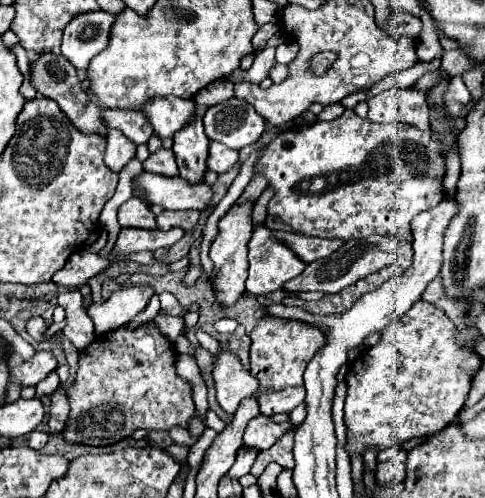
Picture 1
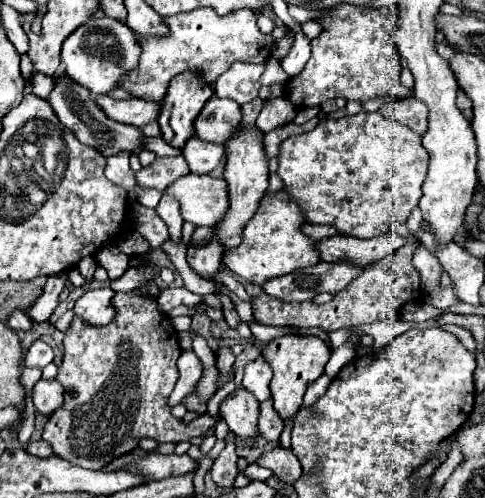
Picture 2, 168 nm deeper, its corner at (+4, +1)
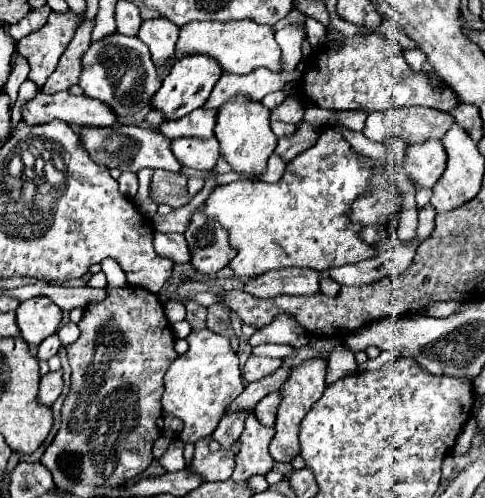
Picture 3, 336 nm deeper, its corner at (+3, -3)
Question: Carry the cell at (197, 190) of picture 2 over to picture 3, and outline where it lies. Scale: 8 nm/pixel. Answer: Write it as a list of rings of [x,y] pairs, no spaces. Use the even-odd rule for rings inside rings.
[[[326,126],[322,128],[320,138],[312,148],[308,148],[306,152],[298,154],[292,162],[288,162],[284,176],[276,184],[238,180],[216,186],[210,192],[210,196],[204,200],[202,212],[204,216],[218,220],[228,232],[230,244],[236,250],[236,256],[228,264],[232,272],[240,278],[256,278],[268,271],[292,268],[292,266],[324,272],[330,266],[352,264],[374,256],[372,246],[358,240],[358,232],[362,230],[362,226],[352,224],[348,220],[350,204],[366,190],[370,178],[368,162],[370,158],[356,154],[334,128]]]

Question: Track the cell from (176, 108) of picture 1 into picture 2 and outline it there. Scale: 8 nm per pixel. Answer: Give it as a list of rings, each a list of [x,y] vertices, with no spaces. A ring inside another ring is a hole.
[[[97,96],[97,106],[107,114],[107,118],[131,124],[131,126],[145,126],[147,122],[153,122],[159,114],[159,102],[147,102],[143,98],[131,98],[131,100],[113,100],[109,96]]]

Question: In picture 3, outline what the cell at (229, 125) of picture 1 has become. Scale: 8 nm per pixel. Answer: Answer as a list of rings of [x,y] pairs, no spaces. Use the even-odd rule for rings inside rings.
[[[196,108],[196,112],[180,118],[180,120],[166,120],[160,124],[160,132],[166,138],[212,138],[214,136],[214,126],[216,126],[216,110],[208,108]]]

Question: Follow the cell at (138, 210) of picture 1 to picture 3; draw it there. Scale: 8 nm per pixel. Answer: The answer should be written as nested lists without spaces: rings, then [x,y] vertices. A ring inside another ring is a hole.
[[[156,230],[152,242],[160,256],[170,258],[174,262],[182,262],[182,264],[190,262],[190,252],[188,252],[188,246],[182,234],[164,234]]]

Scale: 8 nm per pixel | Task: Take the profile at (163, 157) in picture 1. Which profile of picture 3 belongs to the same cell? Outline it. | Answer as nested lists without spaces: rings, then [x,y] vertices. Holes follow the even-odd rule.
[[[154,170],[154,178],[150,182],[150,198],[156,204],[180,208],[182,204],[188,202],[186,176],[168,170]]]

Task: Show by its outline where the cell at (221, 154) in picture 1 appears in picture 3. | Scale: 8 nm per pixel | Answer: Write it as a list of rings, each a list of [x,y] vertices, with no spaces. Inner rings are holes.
[[[180,138],[172,140],[172,152],[180,164],[196,170],[212,170],[220,156],[218,140],[196,140],[196,138]]]

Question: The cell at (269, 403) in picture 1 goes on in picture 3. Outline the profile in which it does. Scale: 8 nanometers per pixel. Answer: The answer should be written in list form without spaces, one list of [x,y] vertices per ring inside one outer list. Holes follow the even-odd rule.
[[[250,356],[244,364],[244,380],[246,382],[256,382],[262,380],[266,376],[270,376],[272,372],[276,372],[276,368],[280,368],[280,360],[278,358],[258,358],[258,356]]]

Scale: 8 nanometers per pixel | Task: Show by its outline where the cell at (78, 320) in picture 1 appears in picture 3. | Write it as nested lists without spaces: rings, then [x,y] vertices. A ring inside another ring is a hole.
[[[38,280],[35,284],[19,287],[10,291],[10,295],[23,302],[34,296],[48,296],[62,310],[86,308],[92,301],[102,301],[107,295],[106,288],[90,288],[88,286],[68,288],[55,286]]]

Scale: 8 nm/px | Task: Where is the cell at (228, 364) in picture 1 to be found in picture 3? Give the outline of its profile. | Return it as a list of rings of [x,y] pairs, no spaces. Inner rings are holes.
[[[254,412],[246,416],[244,432],[238,440],[240,448],[236,452],[236,468],[234,468],[232,480],[244,482],[254,474],[268,474],[272,470],[274,460],[268,452],[272,436],[274,436],[274,428],[262,426],[256,420]]]

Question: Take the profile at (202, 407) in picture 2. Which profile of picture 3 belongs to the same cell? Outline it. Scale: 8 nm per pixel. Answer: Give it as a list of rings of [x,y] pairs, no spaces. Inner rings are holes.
[[[192,330],[186,340],[190,344],[188,352],[178,356],[164,376],[166,390],[162,408],[184,422],[184,430],[180,432],[184,442],[198,442],[216,430],[226,406],[244,390],[244,382],[238,354],[232,352],[230,342],[224,336],[210,330]]]

